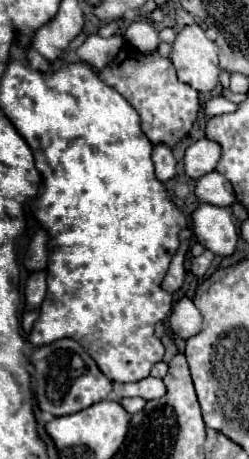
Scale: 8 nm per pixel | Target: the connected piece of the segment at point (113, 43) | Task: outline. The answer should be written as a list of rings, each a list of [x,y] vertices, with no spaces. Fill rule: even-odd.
[[[90,35],[76,51],[76,55],[80,57],[80,61],[88,63],[94,69],[102,69],[108,63],[112,63],[122,47],[124,39],[120,35],[112,35],[108,39],[100,37],[100,35]]]

